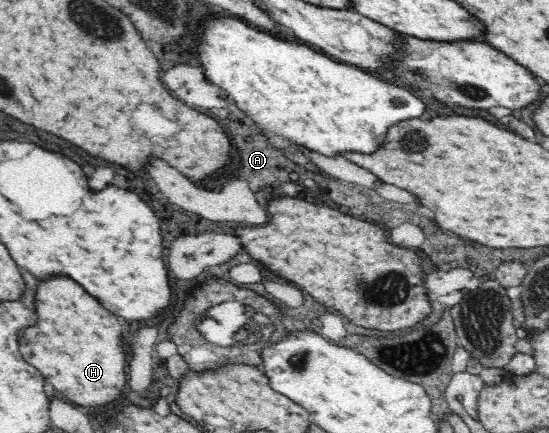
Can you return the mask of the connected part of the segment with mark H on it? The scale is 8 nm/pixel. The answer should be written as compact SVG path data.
M70 277L38 281L34 305L38 323L18 332L22 357L34 365L56 391L78 405L102 407L116 401L126 383L126 362L130 357L124 351L122 323L118 317L106 311Z

